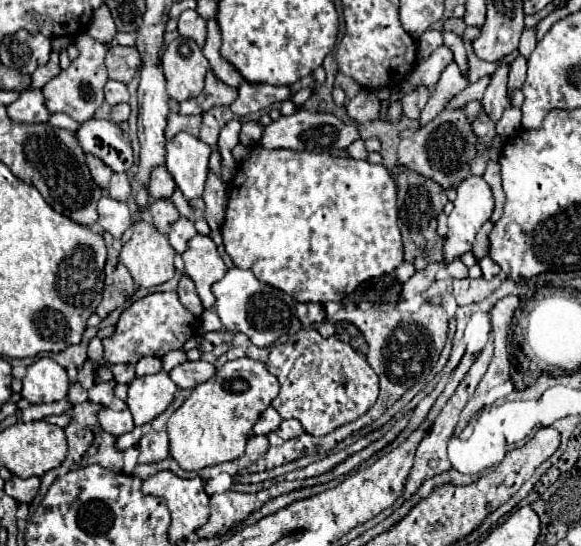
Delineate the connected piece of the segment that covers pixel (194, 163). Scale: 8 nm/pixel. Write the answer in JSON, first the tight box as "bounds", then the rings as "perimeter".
{"bounds":[165,132,211,214],"perimeter":[[[179,132],[171,140],[165,140],[165,166],[171,172],[175,184],[181,188],[181,192],[189,200],[191,208],[199,214],[205,210],[201,194],[203,194],[207,170],[209,170],[209,154],[211,154],[211,148],[187,132]]]}

